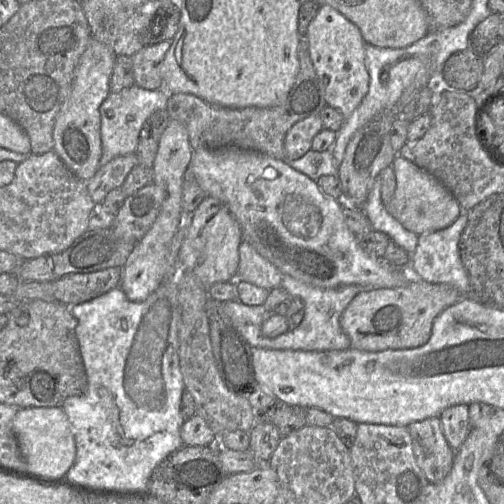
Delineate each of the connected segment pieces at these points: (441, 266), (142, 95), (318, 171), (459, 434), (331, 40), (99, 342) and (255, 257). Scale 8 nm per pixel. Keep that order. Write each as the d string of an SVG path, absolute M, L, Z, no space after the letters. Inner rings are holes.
M380 178L374 180L366 202L361 209L367 215L373 230L385 233L392 242L405 249L417 278L432 284L448 285L463 294L472 294L468 274L462 264L459 241L468 222L468 211L461 208L459 217L450 226L435 232L417 235L407 230L400 222L388 213L381 199Z
M133 84L118 93L110 92L100 106L102 156L99 168L113 158L135 153L145 121L157 110L167 109L169 93L165 88L148 90Z
M335 144L325 151L309 150L305 155L296 160L287 160L295 170L307 175L310 179L317 181L324 175L337 175L340 164L333 157Z
M458 404L446 408L439 416L444 436L449 446L458 450L470 431L468 405Z
M321 5L307 30L310 57L324 91L327 106L339 110L346 120L369 89L365 40L359 28L330 5Z
M180 271L142 302L130 301L118 286L90 301L69 306L78 320L76 337L88 381L83 394L68 397L62 405L76 445L75 461L66 473L72 485L108 494L142 497L156 466L183 446L180 429L185 420L180 405L184 383L178 355L179 280Z
M247 241L239 246L237 279L271 290L281 285L283 274L269 260L260 255Z

